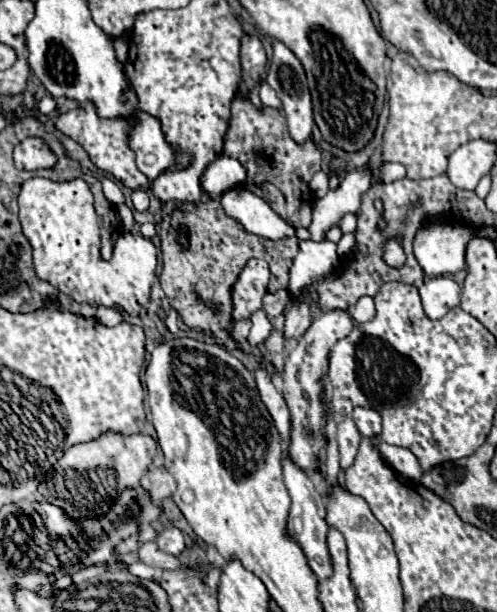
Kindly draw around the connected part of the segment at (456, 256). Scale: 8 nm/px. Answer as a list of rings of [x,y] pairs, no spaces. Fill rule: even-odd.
[[[429,224],[417,232],[413,252],[429,276],[457,274],[467,268],[465,250],[473,232],[463,224]]]

